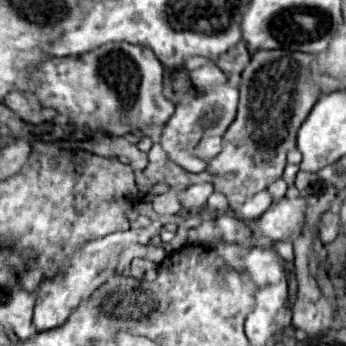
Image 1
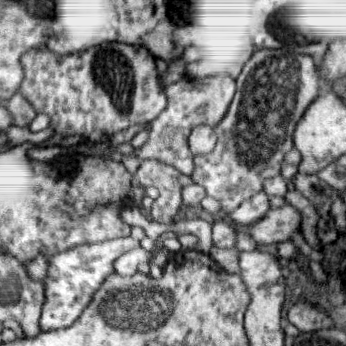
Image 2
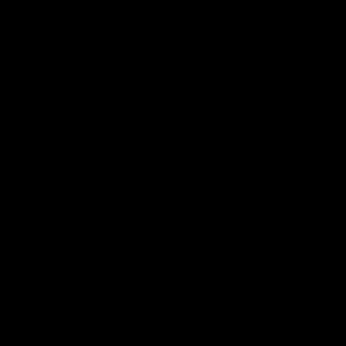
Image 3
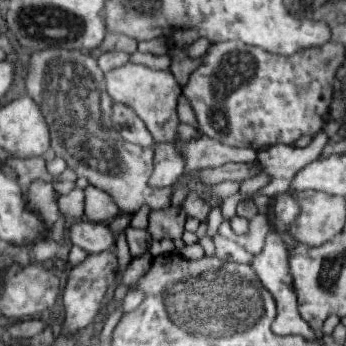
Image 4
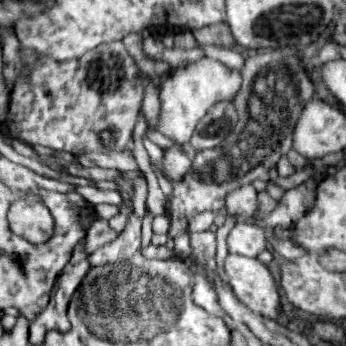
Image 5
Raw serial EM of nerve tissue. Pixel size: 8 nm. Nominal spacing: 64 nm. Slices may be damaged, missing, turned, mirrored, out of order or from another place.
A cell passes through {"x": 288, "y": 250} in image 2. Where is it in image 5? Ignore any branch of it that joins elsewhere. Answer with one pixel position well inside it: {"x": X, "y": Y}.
{"x": 299, "y": 201}

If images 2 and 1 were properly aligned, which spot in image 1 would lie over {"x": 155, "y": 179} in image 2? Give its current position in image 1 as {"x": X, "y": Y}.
{"x": 161, "y": 179}

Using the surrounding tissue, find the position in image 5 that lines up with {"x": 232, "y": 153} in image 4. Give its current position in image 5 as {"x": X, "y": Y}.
{"x": 107, "y": 158}

